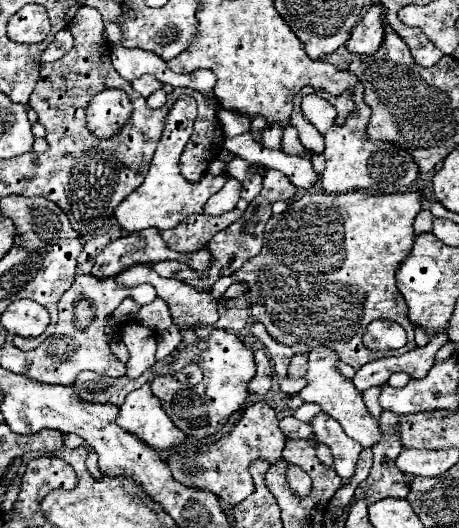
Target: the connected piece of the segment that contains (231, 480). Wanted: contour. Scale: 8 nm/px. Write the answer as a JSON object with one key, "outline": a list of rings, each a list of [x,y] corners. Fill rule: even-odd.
{"outline":[[[254,404],[244,412],[240,422],[234,426],[234,430],[228,436],[206,446],[204,442],[190,440],[176,454],[170,456],[168,466],[178,482],[192,488],[210,490],[226,504],[240,504],[244,498],[248,498],[254,492],[254,482],[248,472],[250,462],[256,458],[268,458],[270,462],[280,460],[284,442],[286,436],[280,432],[274,410],[268,404]]]}

